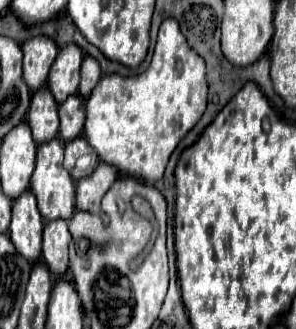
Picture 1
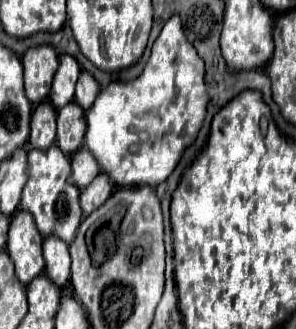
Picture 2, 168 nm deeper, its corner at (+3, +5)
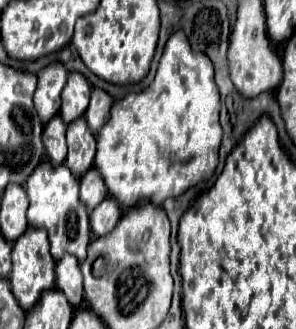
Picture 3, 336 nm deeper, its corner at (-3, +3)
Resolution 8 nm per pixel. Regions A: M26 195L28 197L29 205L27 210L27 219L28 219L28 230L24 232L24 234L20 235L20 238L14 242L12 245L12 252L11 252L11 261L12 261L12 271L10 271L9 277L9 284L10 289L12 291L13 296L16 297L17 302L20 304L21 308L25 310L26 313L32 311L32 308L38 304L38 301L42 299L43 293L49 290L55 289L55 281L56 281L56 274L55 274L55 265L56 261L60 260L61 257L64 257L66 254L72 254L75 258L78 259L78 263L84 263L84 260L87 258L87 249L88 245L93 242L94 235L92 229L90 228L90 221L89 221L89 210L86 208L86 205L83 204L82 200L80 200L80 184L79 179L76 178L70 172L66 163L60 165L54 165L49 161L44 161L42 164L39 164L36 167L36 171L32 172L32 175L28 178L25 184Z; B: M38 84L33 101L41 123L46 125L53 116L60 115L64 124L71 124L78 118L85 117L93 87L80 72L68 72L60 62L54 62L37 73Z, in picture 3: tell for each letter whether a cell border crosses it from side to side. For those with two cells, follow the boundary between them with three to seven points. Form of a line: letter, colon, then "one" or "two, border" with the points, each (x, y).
A: two, border (29, 227), (38, 227), (46, 232), (49, 254), (55, 261)
B: two, border (69, 72), (65, 86), (60, 94), (59, 114)

